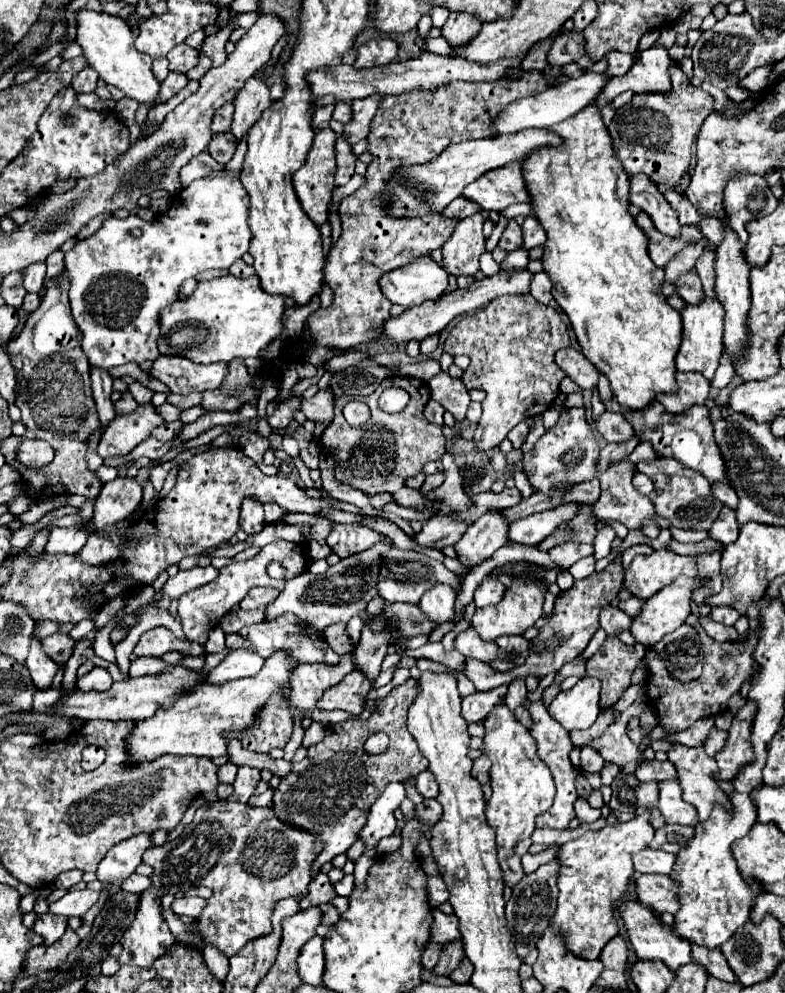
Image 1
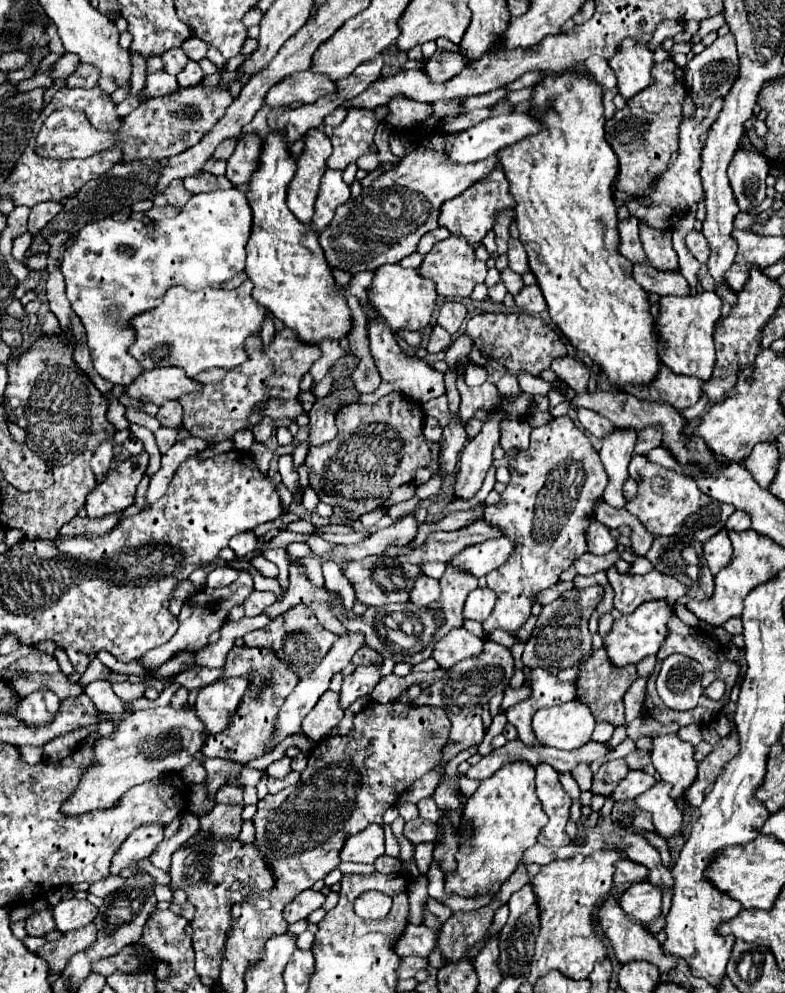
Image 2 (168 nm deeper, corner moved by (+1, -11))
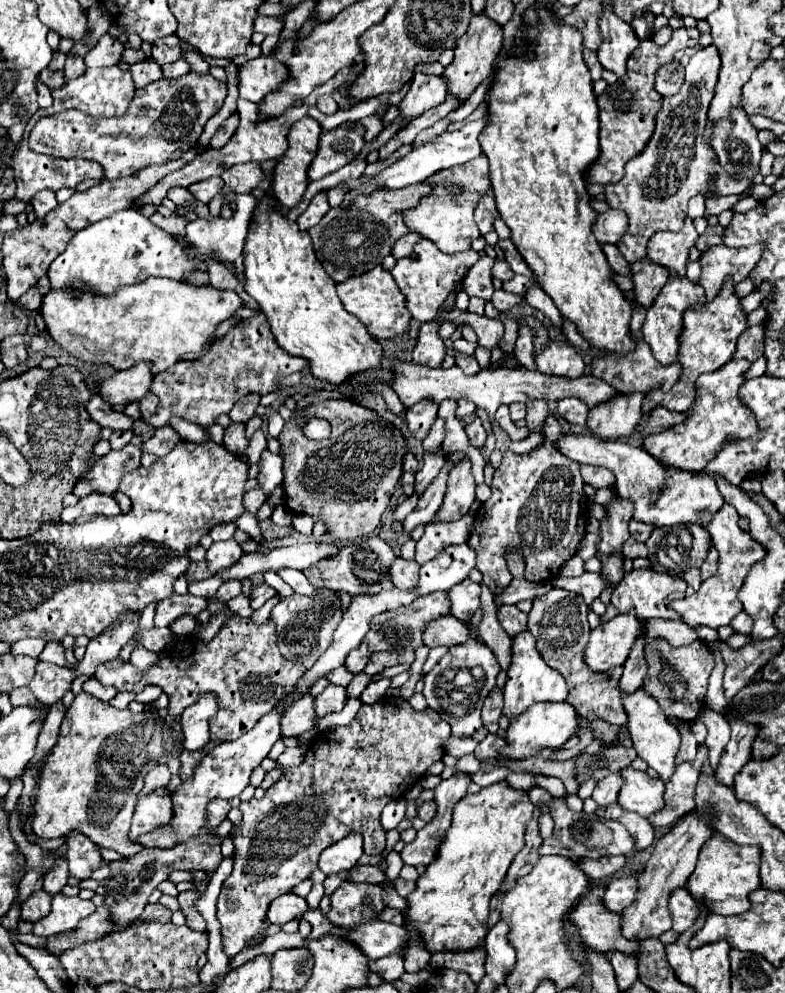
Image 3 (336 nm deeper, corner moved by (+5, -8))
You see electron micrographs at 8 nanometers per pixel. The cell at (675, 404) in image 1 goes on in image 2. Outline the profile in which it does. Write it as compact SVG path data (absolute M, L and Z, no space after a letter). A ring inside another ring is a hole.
M662 366L654 384L648 388L640 386L626 386L630 394L634 394L638 400L650 400L650 402L666 402L674 406L676 410L684 410L694 406L702 396L702 380L692 376L678 376L668 366Z

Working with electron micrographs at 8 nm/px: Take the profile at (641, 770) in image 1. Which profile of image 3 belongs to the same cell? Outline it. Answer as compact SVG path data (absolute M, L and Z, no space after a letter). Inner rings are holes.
M618 773L608 775L606 779L598 781L596 785L598 785L598 787L594 789L592 799L594 799L600 807L606 807L606 805L616 803L616 799L618 799L618 791L620 791L620 787L622 787L622 779L620 779Z

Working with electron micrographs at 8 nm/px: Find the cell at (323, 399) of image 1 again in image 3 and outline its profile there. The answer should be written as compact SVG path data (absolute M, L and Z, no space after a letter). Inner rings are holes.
M250 393L250 395L242 397L242 399L232 407L232 411L228 413L228 417L230 417L232 421L236 421L236 423L248 423L250 417L254 415L256 407L258 407L258 399L260 399L258 393Z

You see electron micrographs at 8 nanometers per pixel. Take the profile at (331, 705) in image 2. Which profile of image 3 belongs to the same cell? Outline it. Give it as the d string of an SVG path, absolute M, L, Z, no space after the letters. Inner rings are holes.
M306 695L294 705L290 705L284 715L280 717L280 735L284 737L296 737L308 729L312 729L316 723L314 713L314 697Z

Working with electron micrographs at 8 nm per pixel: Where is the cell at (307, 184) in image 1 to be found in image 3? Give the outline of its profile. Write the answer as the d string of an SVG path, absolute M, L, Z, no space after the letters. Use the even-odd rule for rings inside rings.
M306 115L306 119L300 119L290 127L288 151L278 159L278 163L274 167L274 179L272 179L272 195L274 195L274 199L278 199L280 205L292 209L292 207L296 207L300 203L302 193L306 191L306 185L308 185L306 171L308 171L308 165L312 163L312 159L314 159L314 155L318 151L320 135L322 135L322 127L318 125L316 119L312 119L308 115Z

